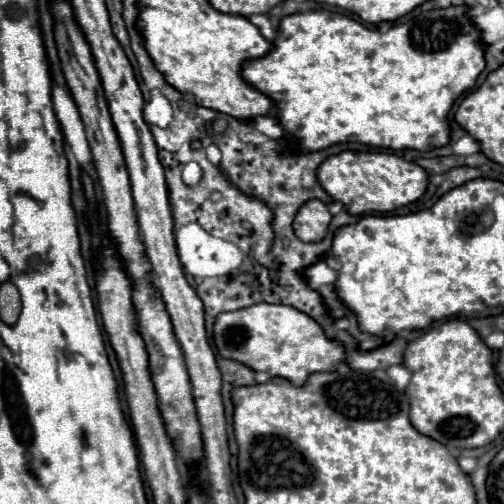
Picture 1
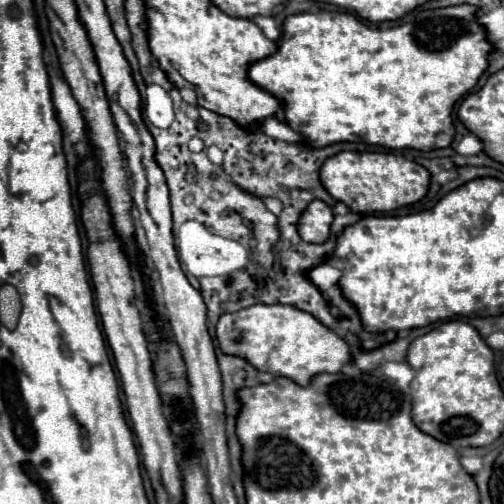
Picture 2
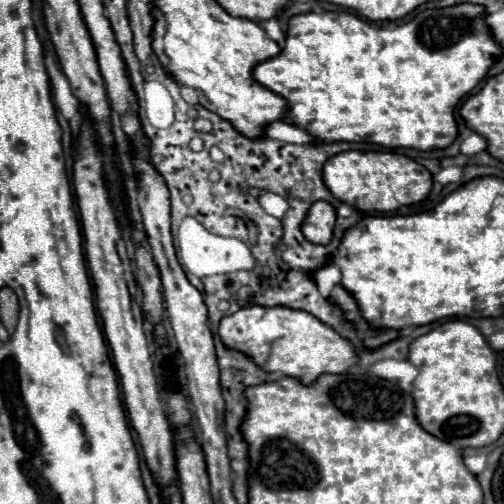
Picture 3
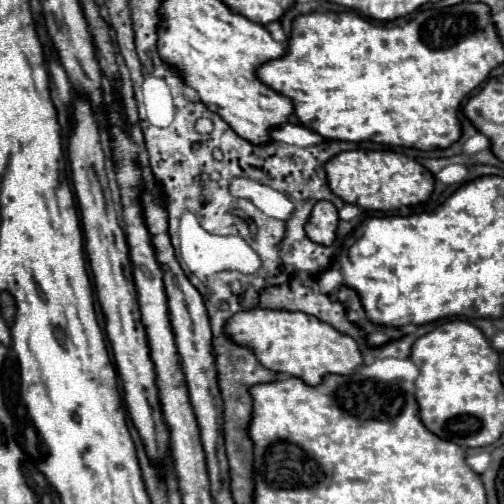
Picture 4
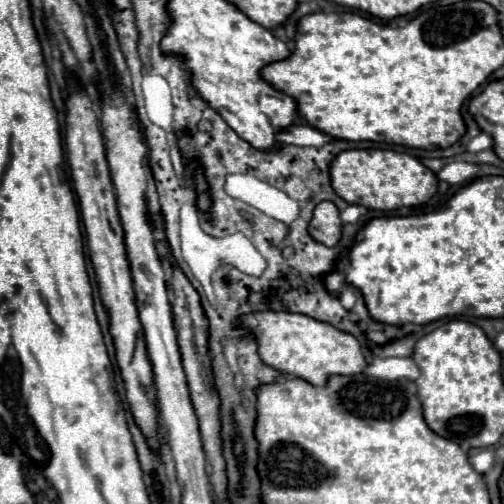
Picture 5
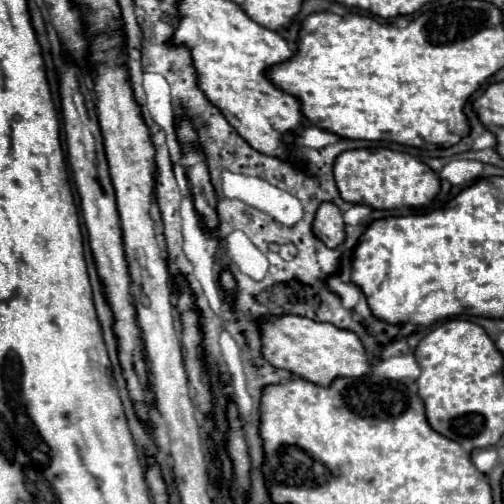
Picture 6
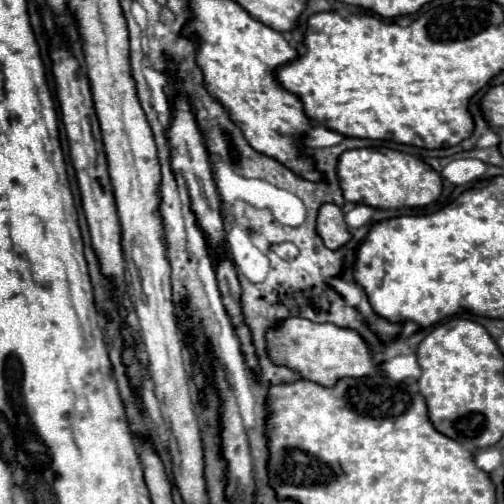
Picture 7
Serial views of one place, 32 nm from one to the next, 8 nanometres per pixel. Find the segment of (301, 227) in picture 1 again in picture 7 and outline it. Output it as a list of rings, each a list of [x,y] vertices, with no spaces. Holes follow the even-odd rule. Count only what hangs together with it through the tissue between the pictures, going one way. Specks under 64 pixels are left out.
[[[322,204],[316,218],[316,232],[330,250],[338,250],[350,240],[344,214],[336,204]]]

